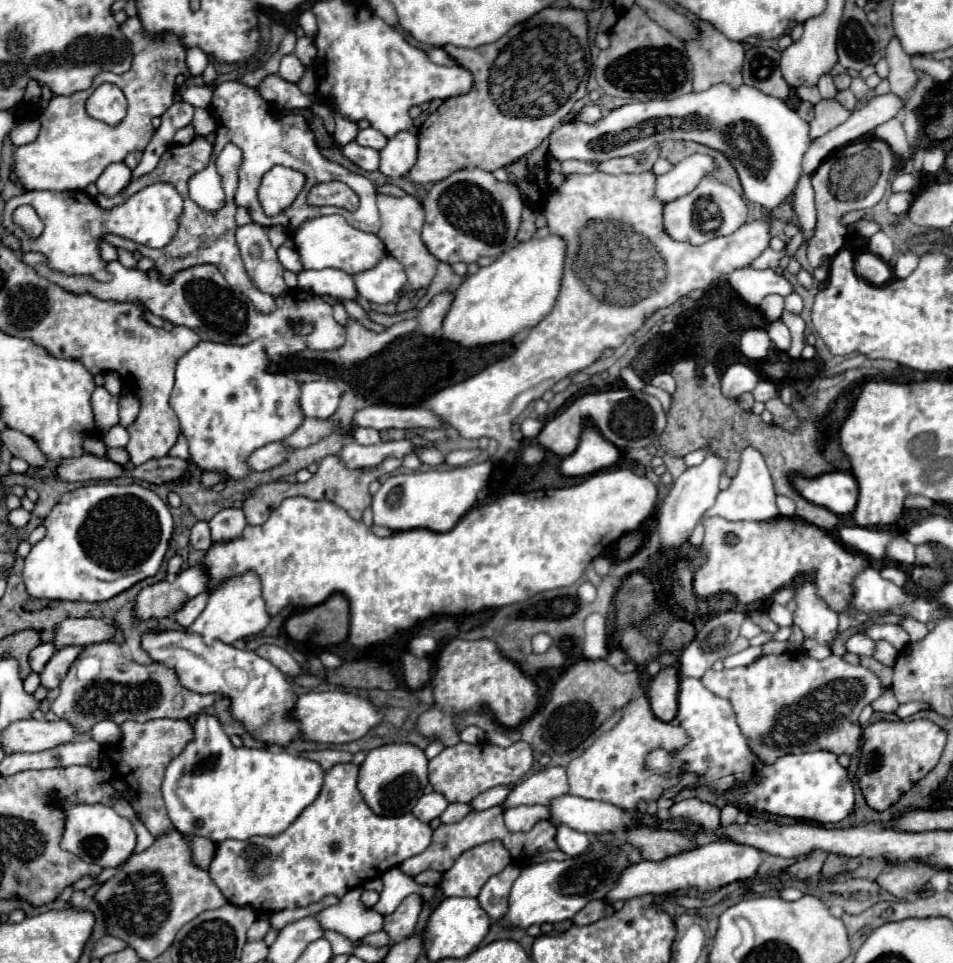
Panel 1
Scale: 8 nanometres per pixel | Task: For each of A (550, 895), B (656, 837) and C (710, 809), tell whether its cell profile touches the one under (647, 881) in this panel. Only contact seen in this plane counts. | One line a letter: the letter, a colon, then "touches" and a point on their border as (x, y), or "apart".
A: touches (617, 880)
B: touches (671, 855)
C: touches (711, 842)

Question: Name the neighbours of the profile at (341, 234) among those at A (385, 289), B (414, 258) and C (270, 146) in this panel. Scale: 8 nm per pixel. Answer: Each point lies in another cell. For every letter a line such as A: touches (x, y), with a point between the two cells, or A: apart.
A: touches (371, 266)
B: touches (382, 243)
C: touches (343, 217)

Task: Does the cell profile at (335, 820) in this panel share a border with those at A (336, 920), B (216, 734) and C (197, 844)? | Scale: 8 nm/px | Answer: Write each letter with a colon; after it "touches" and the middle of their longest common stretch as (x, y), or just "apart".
A: touches (350, 889)
B: touches (286, 827)
C: touches (213, 856)

